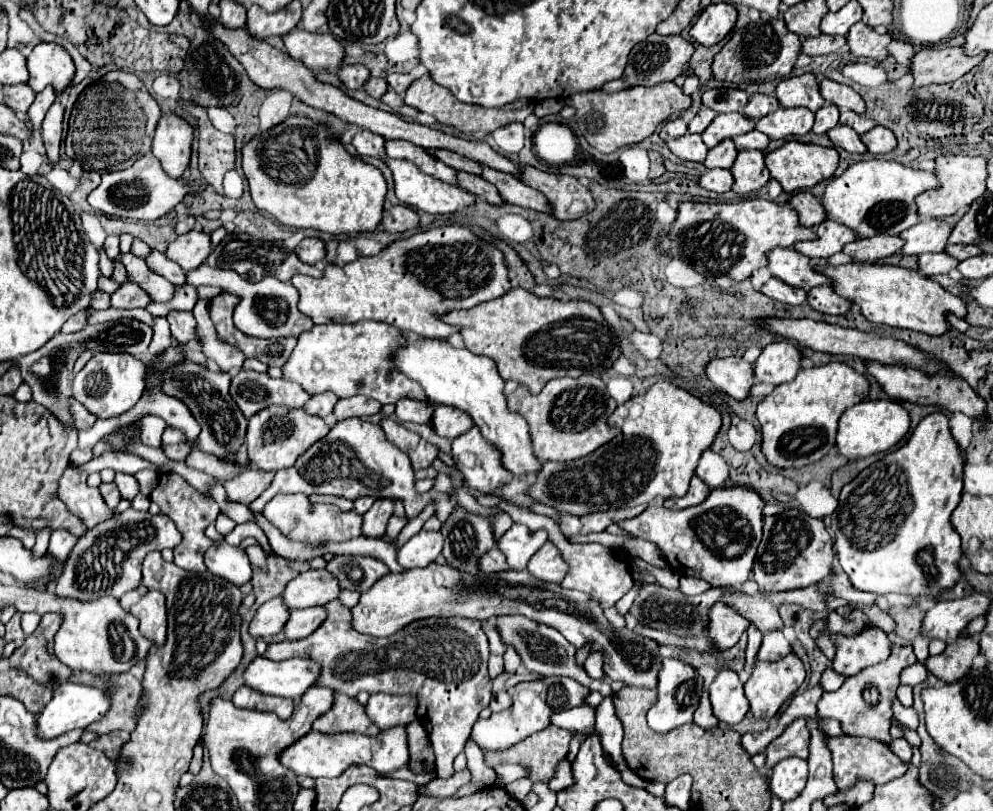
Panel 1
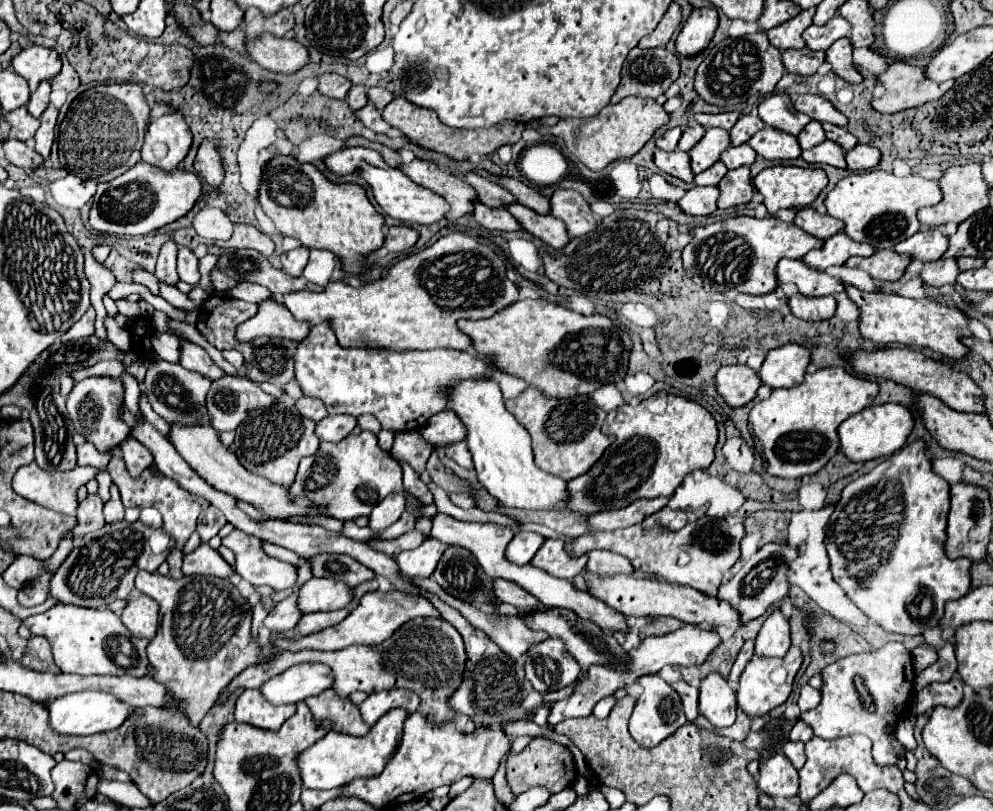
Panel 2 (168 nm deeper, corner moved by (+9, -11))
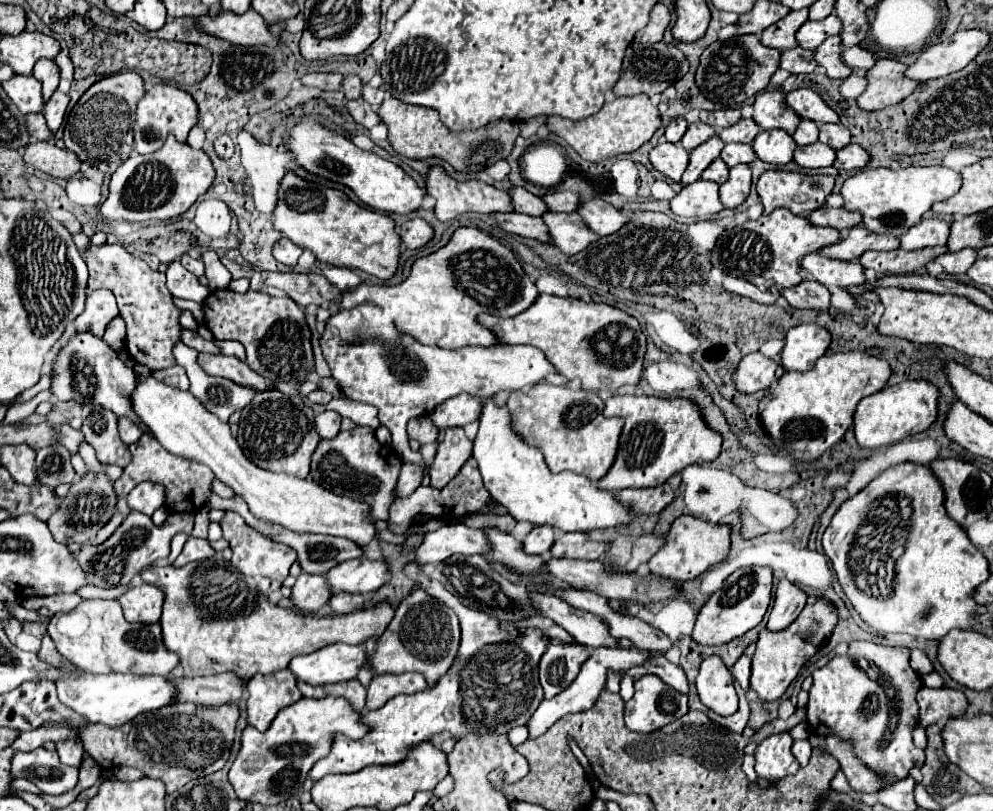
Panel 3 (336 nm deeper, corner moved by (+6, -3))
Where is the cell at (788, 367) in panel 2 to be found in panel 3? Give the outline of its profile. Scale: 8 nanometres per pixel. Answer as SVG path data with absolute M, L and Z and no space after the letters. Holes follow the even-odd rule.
M817 324L793 326L787 332L785 346L781 350L781 366L789 372L807 372L815 366L831 342L831 336L825 328Z

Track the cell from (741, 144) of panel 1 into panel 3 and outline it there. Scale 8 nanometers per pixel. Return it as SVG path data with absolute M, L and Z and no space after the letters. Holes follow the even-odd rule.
M725 144L723 152L721 152L721 158L731 168L731 166L737 166L737 164L749 164L757 156L755 156L751 144Z

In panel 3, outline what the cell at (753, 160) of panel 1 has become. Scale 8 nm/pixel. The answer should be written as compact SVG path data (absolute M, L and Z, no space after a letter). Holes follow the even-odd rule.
M739 164L735 168L729 168L727 182L721 184L719 196L725 208L737 208L745 202L751 190L751 168L747 164Z

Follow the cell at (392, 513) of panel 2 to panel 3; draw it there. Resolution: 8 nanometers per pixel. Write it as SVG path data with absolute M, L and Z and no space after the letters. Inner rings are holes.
M403 464L399 480L397 480L397 486L393 490L395 500L397 498L405 498L411 492L415 492L415 488L421 484L421 480L423 480L423 468L421 466L417 466L417 464Z

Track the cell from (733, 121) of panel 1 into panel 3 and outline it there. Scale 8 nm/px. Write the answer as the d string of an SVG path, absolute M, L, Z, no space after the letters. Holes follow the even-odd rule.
M715 134L707 142L699 144L695 150L691 150L689 166L687 166L687 170L685 170L683 178L681 178L681 184L691 184L691 182L699 180L701 172L705 170L705 166L711 164L715 158L719 158L723 146L725 146L725 142Z

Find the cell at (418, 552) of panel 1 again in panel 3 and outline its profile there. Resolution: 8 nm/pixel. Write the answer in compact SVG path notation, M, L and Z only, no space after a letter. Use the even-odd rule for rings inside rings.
M455 522L427 532L423 544L415 548L415 560L421 566L439 564L451 554L487 554L487 548L489 542L481 530Z

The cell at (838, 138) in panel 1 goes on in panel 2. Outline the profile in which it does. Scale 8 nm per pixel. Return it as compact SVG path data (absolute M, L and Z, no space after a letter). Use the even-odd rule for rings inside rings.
M824 140L822 144L818 144L810 150L804 150L802 158L808 164L828 164L828 166L836 166L836 168L846 166L844 150L836 142L830 142L830 140Z

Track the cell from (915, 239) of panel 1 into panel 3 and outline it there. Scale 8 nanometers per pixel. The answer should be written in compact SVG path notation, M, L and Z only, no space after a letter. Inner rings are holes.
M925 218L917 222L905 236L901 236L903 250L919 250L923 246L911 244L927 244L927 246L945 246L949 238L949 224L941 218Z

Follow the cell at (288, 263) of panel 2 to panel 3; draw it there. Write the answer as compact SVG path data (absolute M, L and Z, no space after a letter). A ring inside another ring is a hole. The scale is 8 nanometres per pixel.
M281 238L275 246L273 246L273 256L281 262L281 264L287 264L287 266L295 266L297 264L297 258L301 256L303 248L297 246L295 242L291 242L289 238Z

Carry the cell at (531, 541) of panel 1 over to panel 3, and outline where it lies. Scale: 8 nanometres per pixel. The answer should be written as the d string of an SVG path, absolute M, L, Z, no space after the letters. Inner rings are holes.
M535 526L523 540L523 550L527 554L545 554L555 540L551 526Z

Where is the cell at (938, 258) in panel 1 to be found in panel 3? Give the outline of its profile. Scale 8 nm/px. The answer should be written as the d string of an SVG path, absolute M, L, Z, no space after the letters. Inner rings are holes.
M963 248L959 252L945 252L937 256L935 262L939 262L947 274L965 274L975 262L975 250Z

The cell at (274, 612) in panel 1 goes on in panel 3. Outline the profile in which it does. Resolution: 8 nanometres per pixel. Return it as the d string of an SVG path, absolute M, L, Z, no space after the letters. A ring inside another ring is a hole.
M307 572L299 574L297 584L291 592L291 602L295 610L313 614L327 604L327 598L331 598L331 592L327 590L325 576L313 576Z

